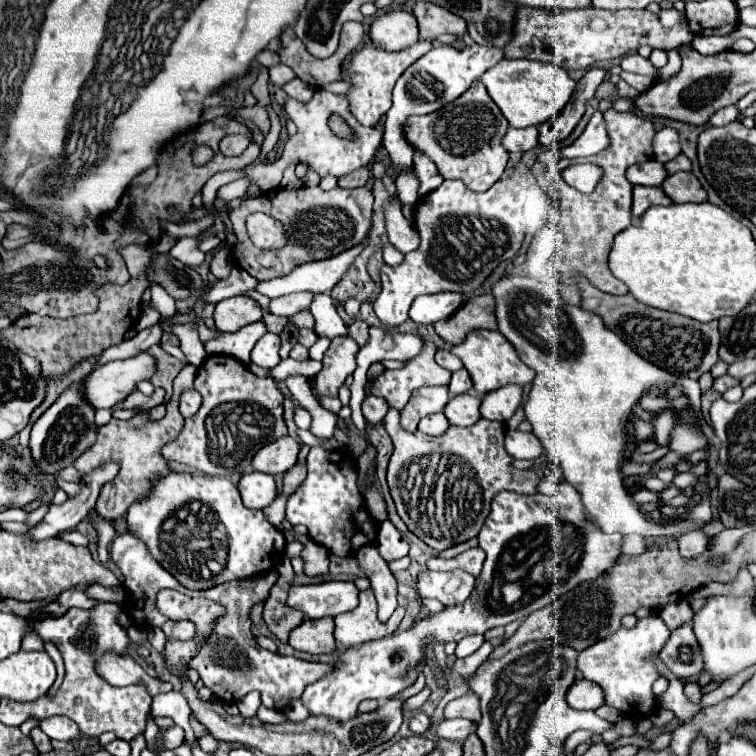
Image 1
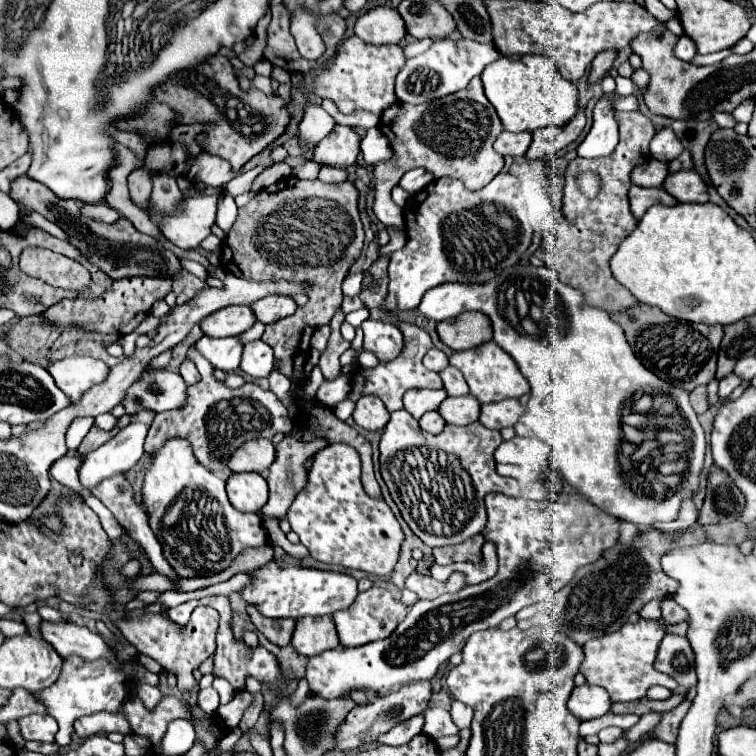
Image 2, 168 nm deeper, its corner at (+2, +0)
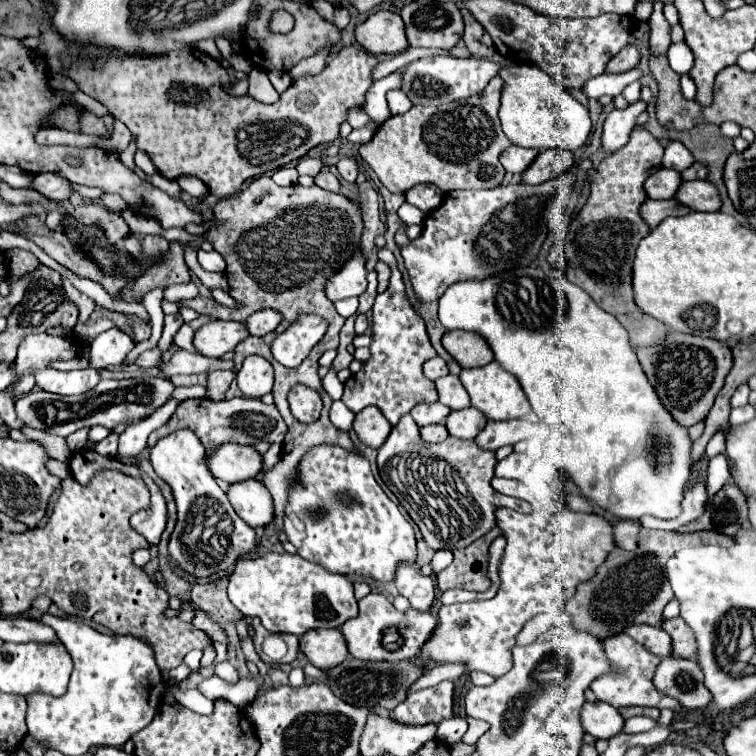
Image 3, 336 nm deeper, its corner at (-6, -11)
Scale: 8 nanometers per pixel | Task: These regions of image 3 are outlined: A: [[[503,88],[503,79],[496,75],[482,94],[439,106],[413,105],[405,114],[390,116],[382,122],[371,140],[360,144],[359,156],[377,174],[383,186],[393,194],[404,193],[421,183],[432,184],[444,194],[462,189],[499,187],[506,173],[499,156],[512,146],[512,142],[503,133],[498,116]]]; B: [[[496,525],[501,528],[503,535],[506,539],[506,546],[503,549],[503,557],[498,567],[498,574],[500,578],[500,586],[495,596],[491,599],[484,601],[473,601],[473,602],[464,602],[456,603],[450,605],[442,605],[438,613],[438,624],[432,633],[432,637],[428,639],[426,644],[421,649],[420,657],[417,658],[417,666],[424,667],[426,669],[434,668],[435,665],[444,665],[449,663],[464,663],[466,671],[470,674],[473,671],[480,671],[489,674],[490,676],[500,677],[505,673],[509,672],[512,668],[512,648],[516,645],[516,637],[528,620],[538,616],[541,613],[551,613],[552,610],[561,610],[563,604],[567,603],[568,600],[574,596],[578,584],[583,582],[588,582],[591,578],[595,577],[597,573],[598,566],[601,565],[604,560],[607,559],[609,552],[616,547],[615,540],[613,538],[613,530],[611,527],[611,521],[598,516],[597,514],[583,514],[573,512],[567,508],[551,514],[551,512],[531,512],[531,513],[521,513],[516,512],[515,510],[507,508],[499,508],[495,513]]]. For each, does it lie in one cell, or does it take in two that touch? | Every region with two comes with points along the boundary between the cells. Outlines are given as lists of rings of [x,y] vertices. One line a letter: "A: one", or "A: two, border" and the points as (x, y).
A: one
B: one

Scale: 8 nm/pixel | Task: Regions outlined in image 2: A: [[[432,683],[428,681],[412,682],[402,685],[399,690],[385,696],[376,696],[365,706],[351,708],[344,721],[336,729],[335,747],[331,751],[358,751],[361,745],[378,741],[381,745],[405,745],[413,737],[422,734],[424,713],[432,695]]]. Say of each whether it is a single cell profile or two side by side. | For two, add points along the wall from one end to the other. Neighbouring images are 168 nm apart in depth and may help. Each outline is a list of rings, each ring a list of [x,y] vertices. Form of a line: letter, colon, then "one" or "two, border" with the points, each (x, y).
A: two, border (421, 714), (415, 714), (395, 724), (377, 740)

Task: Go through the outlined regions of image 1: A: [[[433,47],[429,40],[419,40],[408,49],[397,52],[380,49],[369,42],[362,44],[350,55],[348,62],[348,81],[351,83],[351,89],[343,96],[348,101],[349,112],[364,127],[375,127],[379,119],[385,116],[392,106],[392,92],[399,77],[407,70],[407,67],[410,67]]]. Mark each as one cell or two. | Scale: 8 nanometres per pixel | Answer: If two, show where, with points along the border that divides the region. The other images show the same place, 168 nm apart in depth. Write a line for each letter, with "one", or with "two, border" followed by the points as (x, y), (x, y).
A: one

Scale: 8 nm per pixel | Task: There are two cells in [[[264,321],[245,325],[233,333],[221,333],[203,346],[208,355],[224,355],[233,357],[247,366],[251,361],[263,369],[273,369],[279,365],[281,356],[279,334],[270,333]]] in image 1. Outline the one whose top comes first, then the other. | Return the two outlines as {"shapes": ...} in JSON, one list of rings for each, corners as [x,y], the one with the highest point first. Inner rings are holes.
{"shapes":[[[[257,321],[250,325],[245,325],[233,333],[221,333],[214,336],[209,341],[205,341],[203,346],[208,355],[224,355],[233,357],[247,366],[250,363],[250,353],[255,343],[268,333],[264,321]]],[[[272,332],[263,334],[263,337],[253,346],[250,353],[250,362],[252,361],[263,369],[273,369],[281,361],[281,356],[279,356],[280,346],[279,334]]]]}

